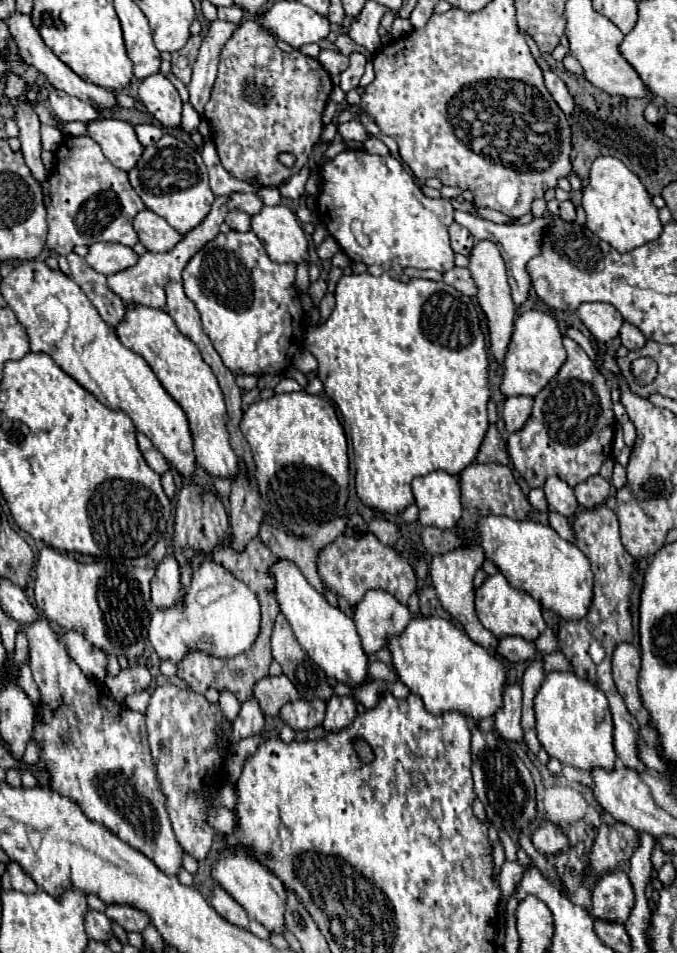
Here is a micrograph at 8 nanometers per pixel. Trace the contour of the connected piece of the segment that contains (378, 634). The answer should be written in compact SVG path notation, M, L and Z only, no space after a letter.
M370 590L356 606L354 614L354 622L362 638L362 648L368 654L374 654L386 646L384 634L398 636L400 632L404 632L410 620L410 608L406 604L400 604L396 596L384 590Z

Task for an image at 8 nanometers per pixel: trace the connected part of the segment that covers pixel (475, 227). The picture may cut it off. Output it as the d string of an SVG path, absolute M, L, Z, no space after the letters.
M456 210L454 212L454 220L458 224L462 224L464 228L468 228L470 234L474 236L474 240L492 240L500 248L502 258L504 258L504 264L508 268L508 284L512 288L512 300L514 300L516 306L522 306L528 300L528 292L530 292L530 286L532 286L532 278L528 276L526 264L528 264L530 258L534 258L534 256L540 254L540 244L542 244L544 232L548 232L548 228L554 224L552 214L546 212L544 216L532 220L530 224L508 224L508 226L502 226L502 224L494 224L494 222L476 218L470 212Z

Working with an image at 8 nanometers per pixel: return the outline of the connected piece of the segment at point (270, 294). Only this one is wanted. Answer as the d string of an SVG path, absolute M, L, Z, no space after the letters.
M254 232L218 234L184 268L186 296L196 304L204 330L234 374L282 374L302 346L304 312L294 288L296 264L272 262Z

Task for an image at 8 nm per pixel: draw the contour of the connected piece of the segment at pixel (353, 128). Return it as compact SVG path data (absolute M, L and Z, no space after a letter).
M358 120L340 124L340 126L338 126L338 132L340 132L340 136L342 136L346 142L348 142L348 140L354 140L354 142L364 144L366 138L368 138L368 132L364 130L364 126L362 126Z

